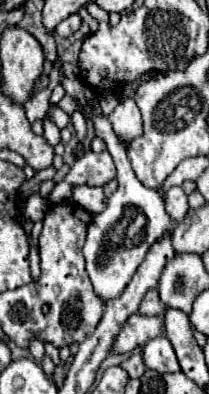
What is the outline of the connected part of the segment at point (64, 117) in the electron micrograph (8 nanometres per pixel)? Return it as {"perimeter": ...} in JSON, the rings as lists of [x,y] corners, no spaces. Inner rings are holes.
{"perimeter":[[[52,107],[48,115],[60,130],[69,124],[70,116],[59,107]]]}

